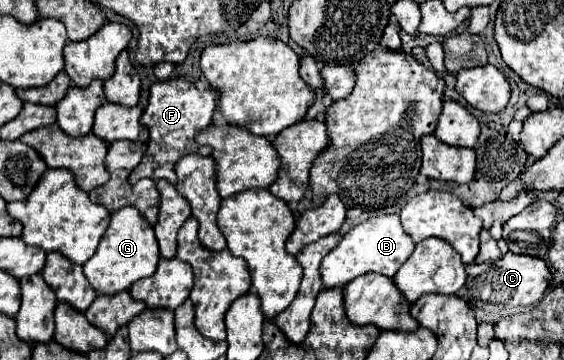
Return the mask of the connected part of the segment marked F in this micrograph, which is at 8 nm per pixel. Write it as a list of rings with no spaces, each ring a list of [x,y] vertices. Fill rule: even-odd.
[[[184,78],[152,84],[150,102],[140,120],[150,130],[150,140],[142,162],[130,174],[130,182],[134,184],[140,178],[154,178],[154,180],[168,180],[176,184],[174,164],[182,156],[194,154],[194,152],[200,152],[202,156],[206,156],[210,150],[204,150],[202,146],[196,148],[196,134],[202,132],[212,122],[216,98],[218,98],[216,90],[198,90],[194,84],[186,82]]]

